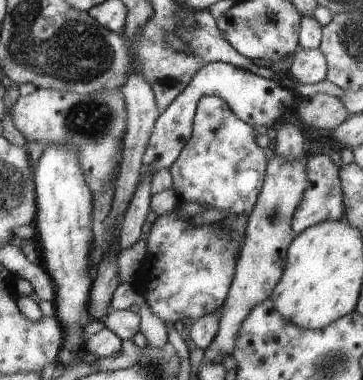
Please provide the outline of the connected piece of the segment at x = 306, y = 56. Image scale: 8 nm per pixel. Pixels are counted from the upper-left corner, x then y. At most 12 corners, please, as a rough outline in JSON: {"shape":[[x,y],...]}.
{"shape":[[318,48],[293,53],[285,75],[301,84],[324,79]]}

